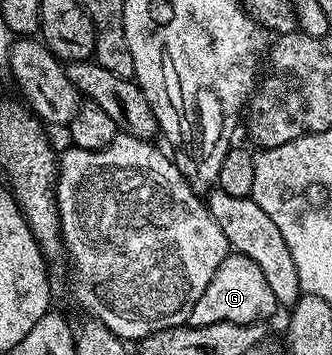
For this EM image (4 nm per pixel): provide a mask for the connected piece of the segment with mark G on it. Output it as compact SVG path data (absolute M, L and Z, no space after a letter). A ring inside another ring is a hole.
M227 253L224 261L220 261L220 269L212 273L212 281L208 281L208 289L200 293L200 301L192 305L189 326L203 327L220 321L229 323L256 323L270 321L280 308L268 281L264 281L264 272L252 257L244 257L237 253Z

